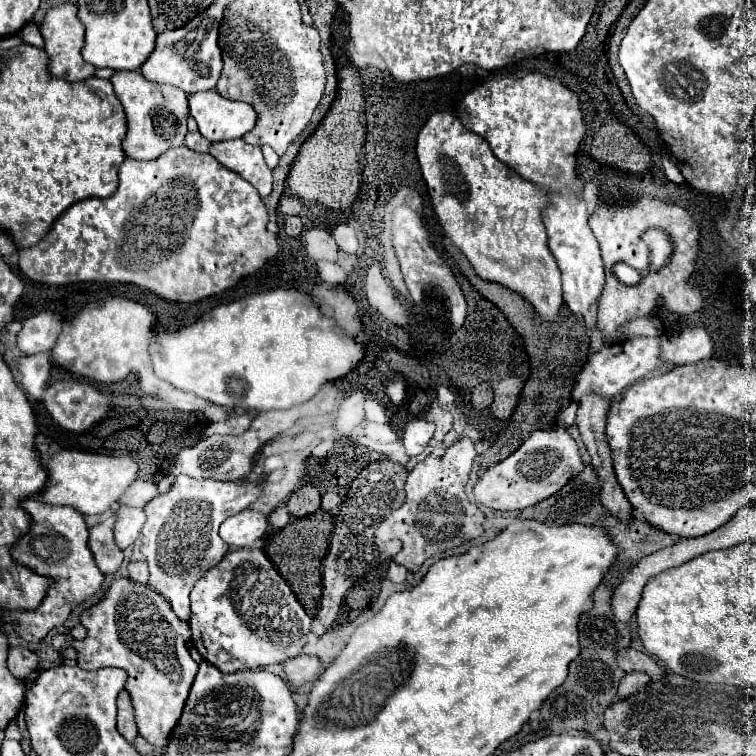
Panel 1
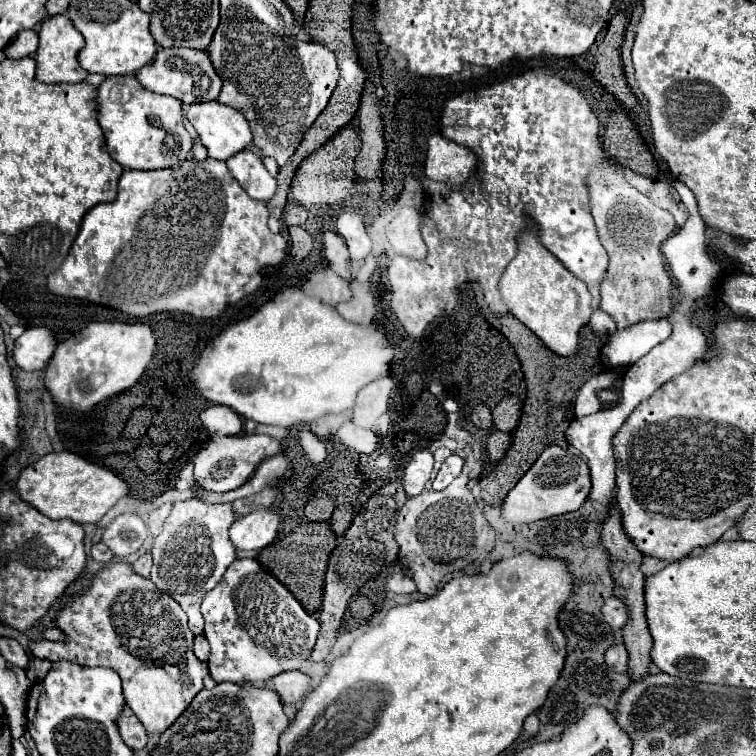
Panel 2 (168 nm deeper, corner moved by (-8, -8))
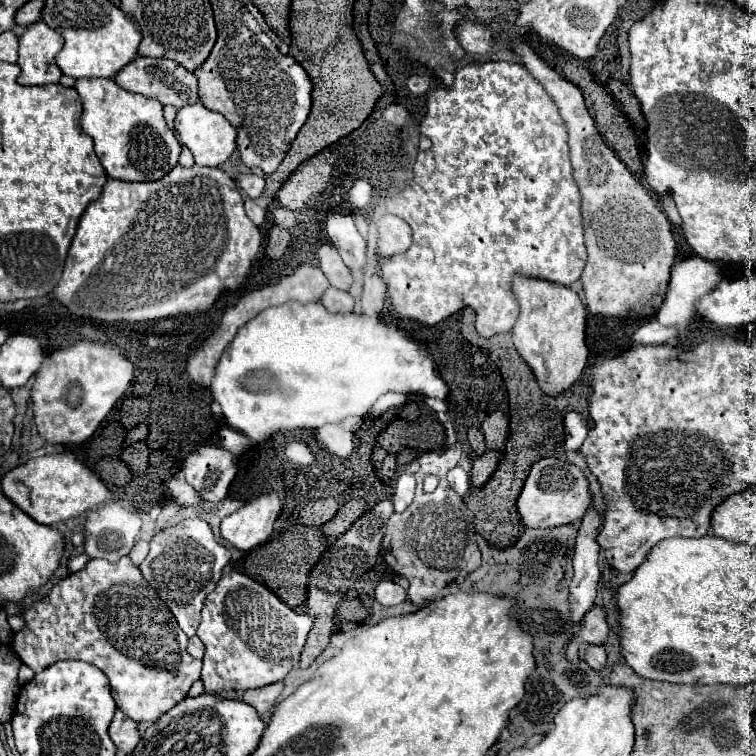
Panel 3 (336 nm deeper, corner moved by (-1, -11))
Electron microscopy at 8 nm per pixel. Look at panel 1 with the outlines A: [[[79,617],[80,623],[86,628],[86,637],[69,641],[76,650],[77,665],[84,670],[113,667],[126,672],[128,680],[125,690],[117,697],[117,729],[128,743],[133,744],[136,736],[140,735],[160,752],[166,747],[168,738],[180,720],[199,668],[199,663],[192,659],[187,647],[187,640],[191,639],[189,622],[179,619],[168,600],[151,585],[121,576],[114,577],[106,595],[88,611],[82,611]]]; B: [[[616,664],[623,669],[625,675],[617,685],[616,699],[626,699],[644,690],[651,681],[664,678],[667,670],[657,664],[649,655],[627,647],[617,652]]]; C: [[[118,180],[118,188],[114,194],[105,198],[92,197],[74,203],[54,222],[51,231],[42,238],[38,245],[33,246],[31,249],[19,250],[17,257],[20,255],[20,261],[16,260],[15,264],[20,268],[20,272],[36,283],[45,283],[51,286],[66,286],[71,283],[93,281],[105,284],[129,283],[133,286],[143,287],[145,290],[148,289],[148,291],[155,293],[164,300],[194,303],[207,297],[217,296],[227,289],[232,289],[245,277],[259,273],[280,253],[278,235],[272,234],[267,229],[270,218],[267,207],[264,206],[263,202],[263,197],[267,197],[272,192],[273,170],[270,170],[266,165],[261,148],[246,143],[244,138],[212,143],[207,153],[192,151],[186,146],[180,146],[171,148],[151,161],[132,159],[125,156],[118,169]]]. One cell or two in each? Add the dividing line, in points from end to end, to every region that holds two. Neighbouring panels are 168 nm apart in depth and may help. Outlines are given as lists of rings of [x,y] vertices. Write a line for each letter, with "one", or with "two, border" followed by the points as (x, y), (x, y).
A: two, border (125, 690), (130, 697), (135, 725), (139, 734)
B: two, border (625, 672), (642, 671), (651, 679)
C: two, border (209, 151), (219, 162), (247, 180), (262, 198)

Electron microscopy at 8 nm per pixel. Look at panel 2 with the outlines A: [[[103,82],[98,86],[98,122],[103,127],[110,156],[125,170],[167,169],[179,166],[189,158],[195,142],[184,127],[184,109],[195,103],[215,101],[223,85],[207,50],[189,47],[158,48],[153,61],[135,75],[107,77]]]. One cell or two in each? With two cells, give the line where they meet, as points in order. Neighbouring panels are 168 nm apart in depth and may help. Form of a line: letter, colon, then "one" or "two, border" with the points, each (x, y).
A: two, border (135, 75), (135, 78), (149, 90), (175, 96), (184, 107)

